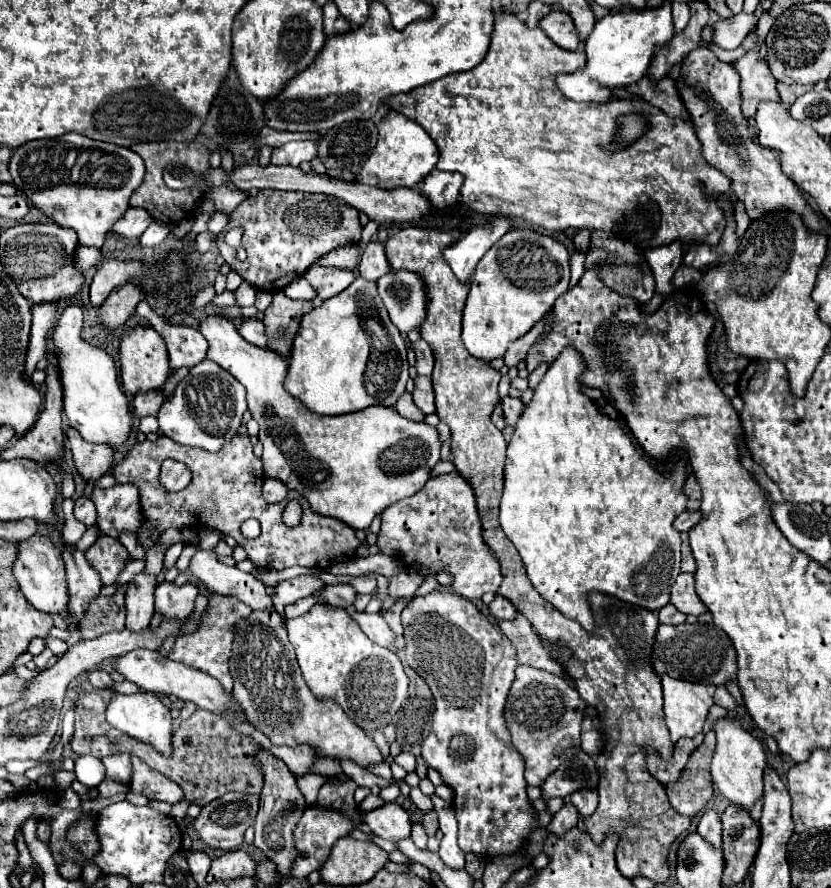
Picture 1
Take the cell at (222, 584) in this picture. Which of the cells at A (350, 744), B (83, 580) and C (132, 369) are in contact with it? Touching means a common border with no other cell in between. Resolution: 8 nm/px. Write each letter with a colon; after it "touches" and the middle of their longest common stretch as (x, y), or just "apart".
A: touches (262, 608)
B: apart
C: apart

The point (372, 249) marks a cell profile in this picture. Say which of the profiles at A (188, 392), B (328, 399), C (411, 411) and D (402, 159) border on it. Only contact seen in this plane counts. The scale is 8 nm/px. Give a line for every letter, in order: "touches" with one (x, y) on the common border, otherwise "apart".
A: apart
B: touches (365, 279)
C: apart
D: apart

